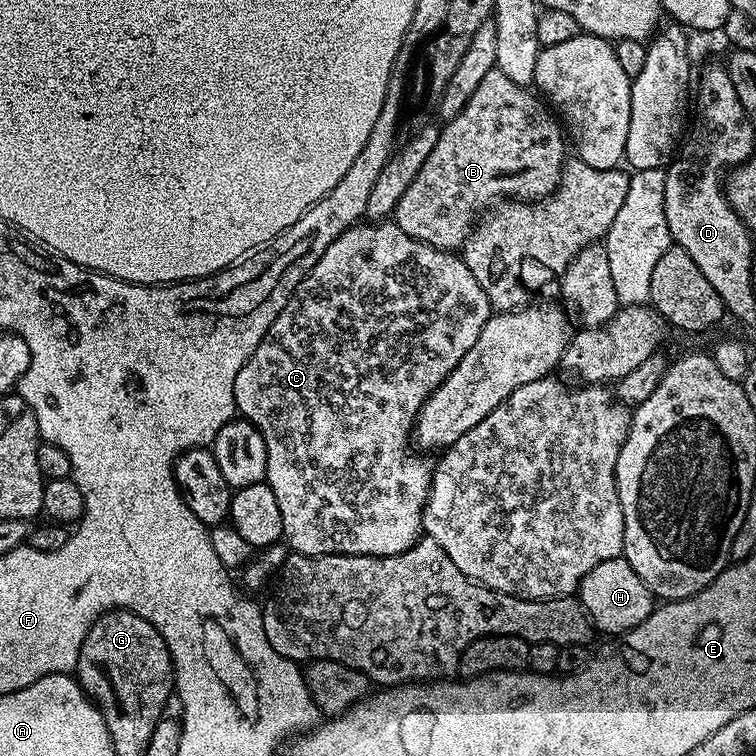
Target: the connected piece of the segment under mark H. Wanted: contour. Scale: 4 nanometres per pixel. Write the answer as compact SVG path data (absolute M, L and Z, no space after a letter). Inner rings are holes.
M623 555L610 558L587 572L580 581L578 599L593 625L599 631L601 628L602 631L609 632L612 638L619 637L641 624L654 607L651 590L646 586L646 582L642 582L642 578L638 578L634 566L630 566L630 562L624 559Z

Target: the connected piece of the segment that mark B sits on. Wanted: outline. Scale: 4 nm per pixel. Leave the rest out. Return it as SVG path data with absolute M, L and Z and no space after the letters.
M494 67L478 83L478 88L461 112L440 128L440 137L438 142L434 142L434 150L430 150L430 158L422 162L422 170L418 170L410 186L403 191L402 198L398 198L394 222L406 230L410 238L435 248L456 250L465 243L464 231L472 224L472 204L487 196L500 196L503 192L509 192L512 198L532 200L549 197L556 190L566 158L566 136L557 117L545 107L541 97L536 94L531 96L528 91L525 85L510 82L502 70Z

